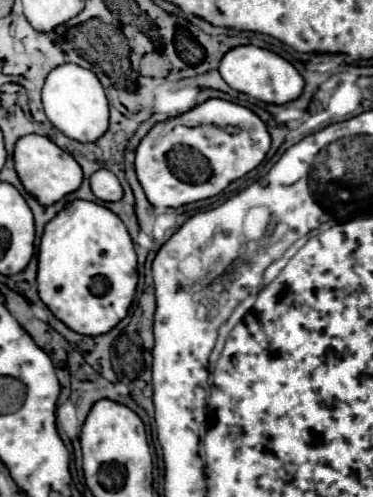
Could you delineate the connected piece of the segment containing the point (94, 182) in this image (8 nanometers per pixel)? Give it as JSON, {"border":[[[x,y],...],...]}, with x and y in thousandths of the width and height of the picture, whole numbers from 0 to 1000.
{"border":[[[260,340],[244,356],[244,384],[271,404],[319,404],[330,396],[330,380],[314,364],[314,356],[292,340]]]}

